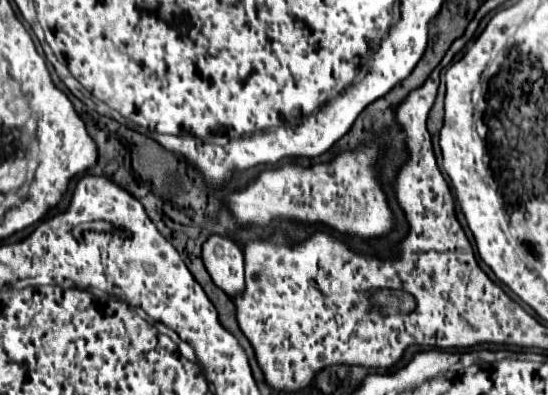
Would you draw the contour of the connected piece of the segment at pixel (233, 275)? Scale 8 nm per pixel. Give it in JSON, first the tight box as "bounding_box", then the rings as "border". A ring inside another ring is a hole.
{"bounding_box":[203,237,245,299],"border":[[[209,237],[203,245],[203,263],[213,283],[231,299],[245,289],[243,281],[243,253],[227,237]]]}

